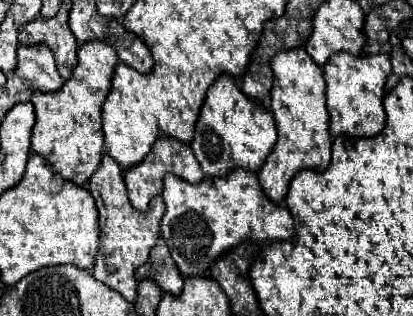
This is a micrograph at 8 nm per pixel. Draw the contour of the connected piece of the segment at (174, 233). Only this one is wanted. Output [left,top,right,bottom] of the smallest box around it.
[162,168,296,278]

